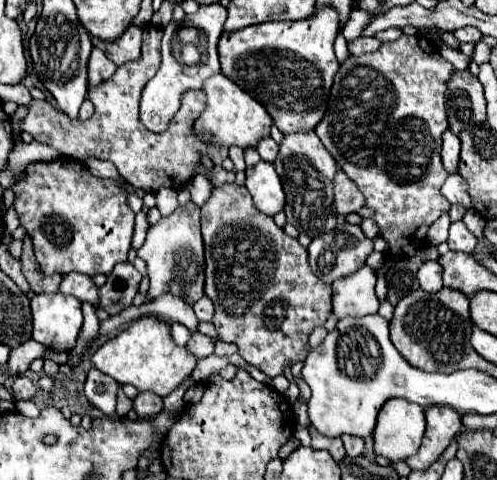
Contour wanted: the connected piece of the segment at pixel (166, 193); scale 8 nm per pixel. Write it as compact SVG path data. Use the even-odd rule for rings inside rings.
M161 188L155 192L155 198L157 198L157 208L163 216L169 216L179 206L175 188Z

